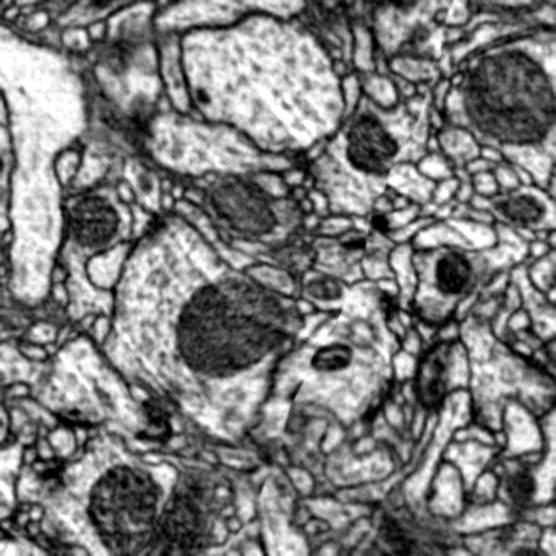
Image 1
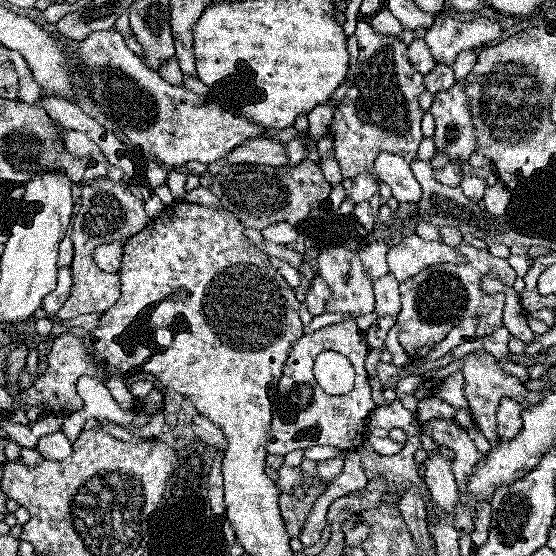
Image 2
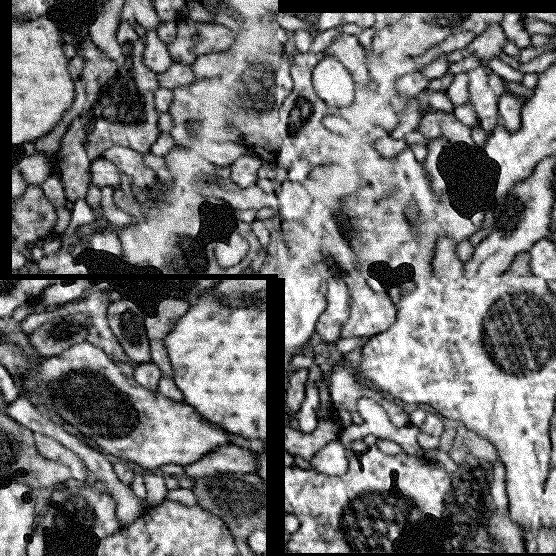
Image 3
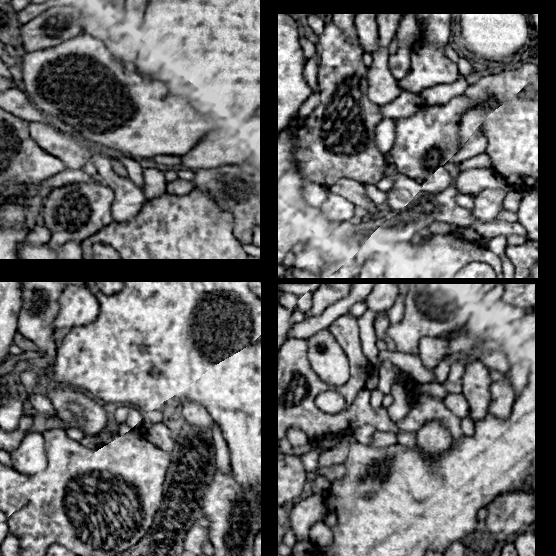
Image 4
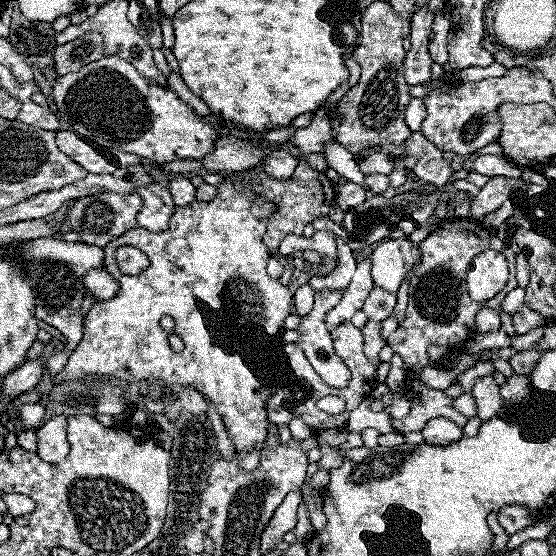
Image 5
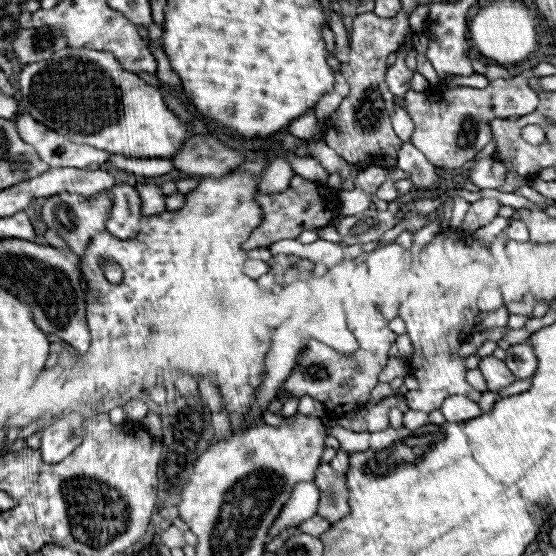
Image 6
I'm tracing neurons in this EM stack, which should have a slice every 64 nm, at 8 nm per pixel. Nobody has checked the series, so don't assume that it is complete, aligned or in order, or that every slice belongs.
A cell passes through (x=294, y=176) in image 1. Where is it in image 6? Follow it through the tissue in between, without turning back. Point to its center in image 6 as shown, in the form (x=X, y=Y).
(x=280, y=172)

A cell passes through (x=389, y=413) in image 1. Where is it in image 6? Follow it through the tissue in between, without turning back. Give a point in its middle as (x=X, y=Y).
(x=414, y=420)

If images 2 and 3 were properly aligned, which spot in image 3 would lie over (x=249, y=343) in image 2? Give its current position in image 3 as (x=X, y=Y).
(x=525, y=369)

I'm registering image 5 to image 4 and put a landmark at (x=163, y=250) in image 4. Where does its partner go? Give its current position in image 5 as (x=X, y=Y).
(x=192, y=250)

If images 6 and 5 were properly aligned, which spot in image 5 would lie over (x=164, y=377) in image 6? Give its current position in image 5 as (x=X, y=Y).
(x=159, y=384)

